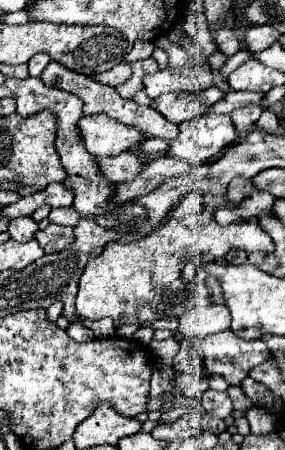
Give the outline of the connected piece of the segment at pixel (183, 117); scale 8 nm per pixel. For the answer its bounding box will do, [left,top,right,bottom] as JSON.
[153,87,223,123]

